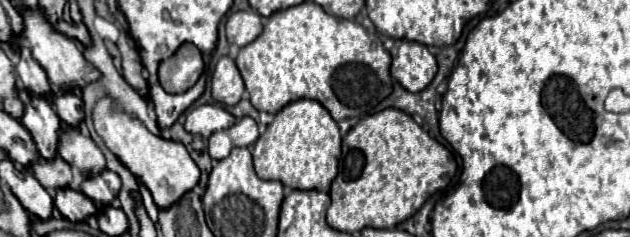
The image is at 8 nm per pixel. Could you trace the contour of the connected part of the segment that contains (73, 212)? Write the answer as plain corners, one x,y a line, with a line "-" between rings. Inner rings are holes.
63,187
55,191
53,203
57,207
57,211
67,217
69,221
85,221
89,215
97,213
95,203
83,195
81,191
75,191
71,187

